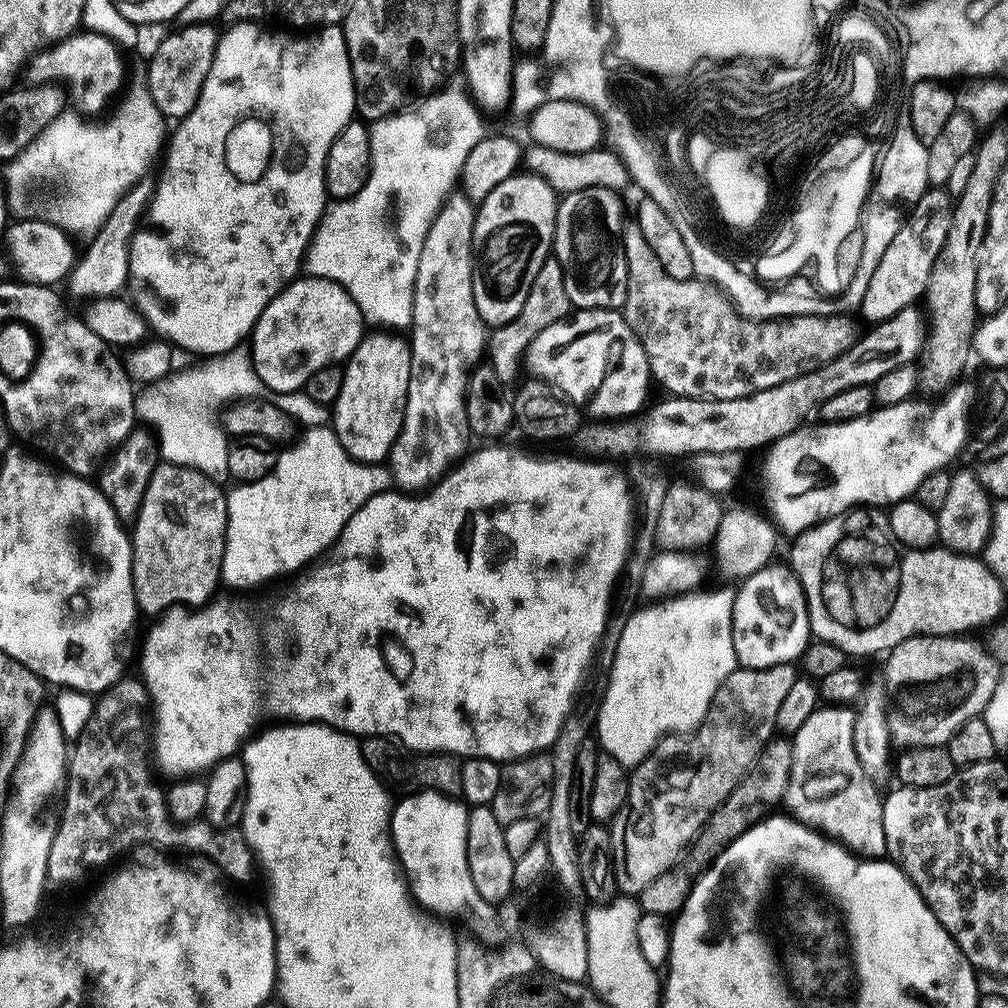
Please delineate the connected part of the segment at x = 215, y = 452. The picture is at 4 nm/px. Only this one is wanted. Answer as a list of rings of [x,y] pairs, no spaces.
[[[237,346],[231,352],[223,352],[220,356],[210,356],[201,359],[200,364],[193,368],[184,368],[173,371],[155,384],[149,384],[143,389],[144,392],[135,397],[136,414],[143,421],[153,420],[156,423],[158,438],[163,449],[174,448],[175,463],[183,463],[188,468],[198,470],[206,474],[210,479],[217,482],[224,482],[229,479],[228,475],[228,445],[230,443],[229,433],[225,432],[222,423],[222,413],[233,402],[239,402],[245,398],[256,398],[261,395],[262,385],[256,366],[252,362],[251,355],[243,352],[243,347]]]

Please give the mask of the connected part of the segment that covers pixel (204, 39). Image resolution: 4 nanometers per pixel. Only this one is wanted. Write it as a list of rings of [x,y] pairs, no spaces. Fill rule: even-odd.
[[[211,23],[177,27],[177,32],[170,33],[153,50],[152,57],[147,57],[150,98],[154,98],[154,106],[158,106],[158,110],[169,121],[183,120],[198,102],[200,91],[206,82],[206,74],[210,74],[218,39],[217,29],[212,27]]]

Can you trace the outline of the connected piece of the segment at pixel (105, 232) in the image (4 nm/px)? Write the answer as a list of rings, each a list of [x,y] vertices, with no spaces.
[[[141,180],[126,195],[115,204],[114,210],[108,215],[106,223],[91,239],[88,252],[77,261],[68,278],[70,290],[83,298],[117,295],[127,285],[128,281],[128,243],[132,233],[136,231],[144,214],[147,203],[151,199],[153,185]]]

